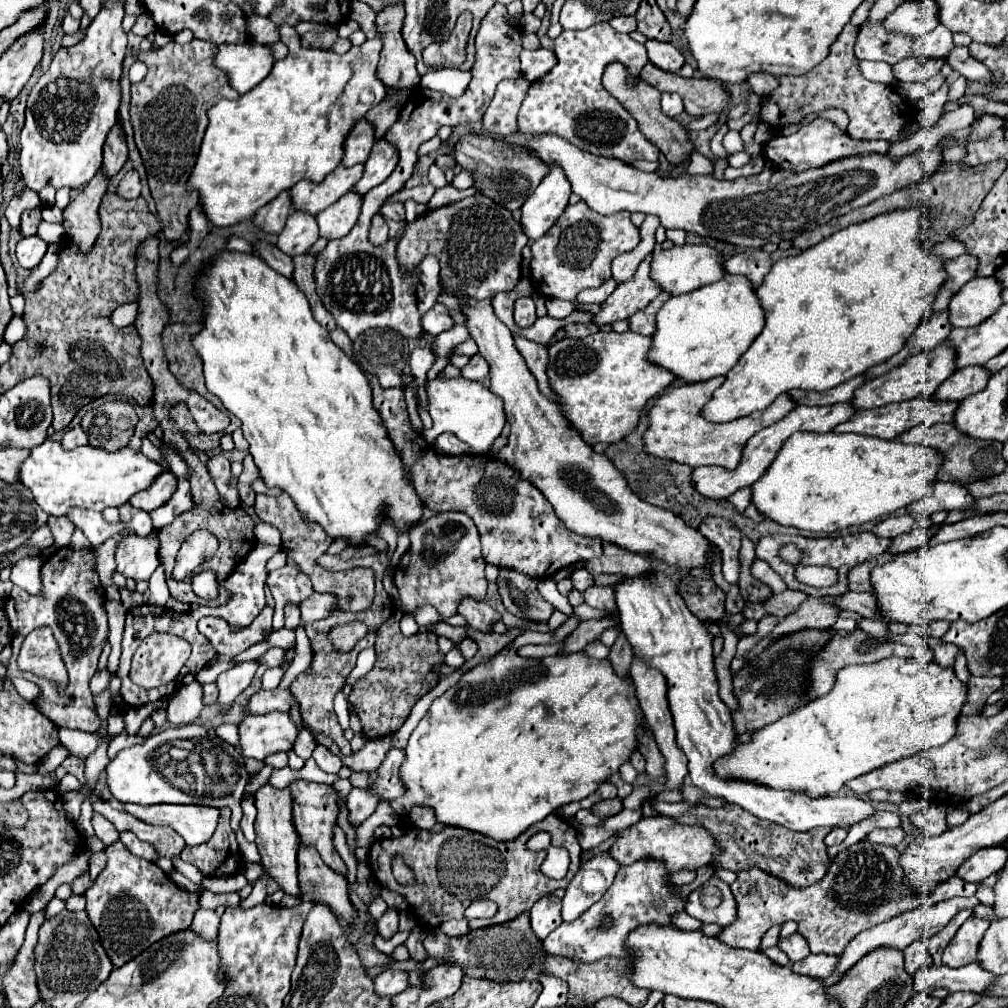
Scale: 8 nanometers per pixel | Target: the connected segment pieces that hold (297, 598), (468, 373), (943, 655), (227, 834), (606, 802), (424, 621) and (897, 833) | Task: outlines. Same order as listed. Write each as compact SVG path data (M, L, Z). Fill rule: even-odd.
M285 565L267 575L267 585L275 597L275 617L273 629L283 627L283 607L285 603L301 603L311 597L313 585L311 579L299 571L297 565Z
M479 353L473 355L471 361L461 369L461 375L467 377L467 379L473 379L473 381L479 381L479 379L487 377L487 373L489 373L489 365Z
M927 639L927 645L933 649L935 653L935 661L943 667L953 667L953 661L955 661L955 655L957 655L957 649L955 645L951 643L945 643L943 639Z
M221 809L217 831L211 839L207 839L201 845L185 847L181 853L181 859L185 863L193 863L199 867L207 877L227 877L233 875L239 869L241 855L239 845L235 841L235 833L229 825L231 809Z
M615 797L615 799L603 799L603 801L595 803L591 809L593 809L595 815L599 815L601 819L605 819L605 817L611 817L611 815L619 813L619 809L623 809L623 805L621 805L621 801Z
M425 605L425 607L415 609L413 611L413 617L415 617L415 621L417 621L419 627L425 627L425 625L435 623L435 621L441 621L439 615L437 615L437 611L435 611L435 607L431 607L431 605Z
M895 827L895 829L875 829L867 837L873 843L883 843L883 845L895 845L897 847L905 839L905 831L903 831L903 827Z

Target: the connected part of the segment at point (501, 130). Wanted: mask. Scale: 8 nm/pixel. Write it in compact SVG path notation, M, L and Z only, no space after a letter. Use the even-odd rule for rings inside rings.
M523 76L505 79L497 86L497 93L483 116L483 129L493 135L507 137L517 133L517 115L531 83Z

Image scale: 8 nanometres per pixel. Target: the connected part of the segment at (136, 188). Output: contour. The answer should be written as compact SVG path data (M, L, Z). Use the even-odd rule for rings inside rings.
M129 169L125 173L125 177L121 179L121 183L117 187L117 193L125 199L137 199L141 195L141 183L139 183L139 175L135 169Z

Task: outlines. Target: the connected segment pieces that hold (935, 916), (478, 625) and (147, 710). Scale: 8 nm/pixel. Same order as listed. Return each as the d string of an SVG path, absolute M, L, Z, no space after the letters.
M951 897L951 899L939 901L939 903L935 903L935 905L927 907L927 909L925 907L915 907L911 911L901 913L899 917L893 917L893 919L889 919L885 923L875 925L873 929L867 929L867 931L859 933L859 937L855 937L851 941L851 945L847 945L847 949L843 951L843 955L839 959L839 965L837 965L837 971L831 977L825 979L825 985L833 985L837 981L837 977L841 977L851 965L855 965L869 951L873 951L877 947L897 947L897 949L905 949L907 945L911 945L917 939L923 939L925 935L931 937L931 935L939 933L959 913L959 909L975 909L977 905L979 905L979 899L977 897Z
M463 597L463 601L459 603L457 613L463 615L473 629L479 629L483 633L489 631L489 625L493 621L501 619L501 615L493 607L489 607L487 603L479 603L473 597Z
M162 698L155 702L150 702L147 705L143 705L138 708L130 708L130 710L123 717L125 730L130 735L135 735L142 725L143 721L147 719L153 711L166 709L168 701L166 698Z

